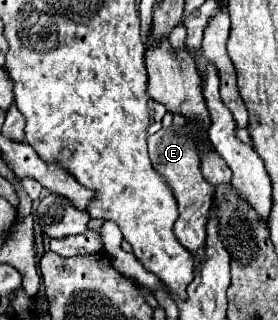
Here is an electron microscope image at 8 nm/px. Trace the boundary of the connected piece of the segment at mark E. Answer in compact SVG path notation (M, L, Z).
M163 127L155 135L149 135L149 157L153 169L169 183L173 195L179 203L179 219L175 221L175 237L177 241L191 253L205 247L205 223L209 207L213 205L213 187L201 175L199 153L191 135L191 129L185 127Z

